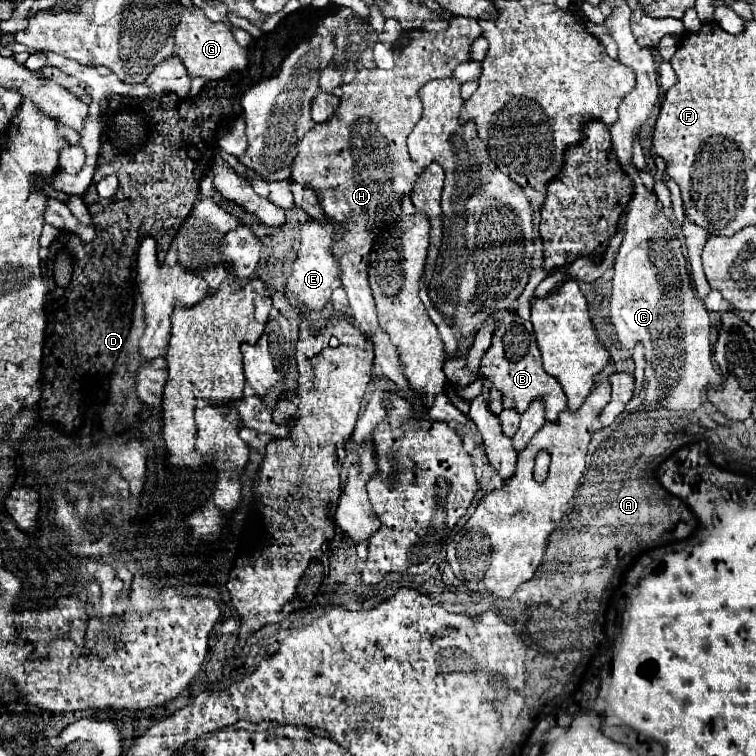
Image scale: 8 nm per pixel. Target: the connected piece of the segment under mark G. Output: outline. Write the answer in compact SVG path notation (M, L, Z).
M201 6L185 8L181 14L181 22L175 32L175 54L183 60L191 78L203 76L205 80L219 80L231 70L243 70L247 66L247 50L237 44L233 32L223 22L211 22Z

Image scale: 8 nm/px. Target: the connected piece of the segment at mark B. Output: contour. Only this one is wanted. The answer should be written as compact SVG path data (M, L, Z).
M501 310L497 314L491 314L487 318L487 324L495 324L497 328L495 328L495 332L491 336L489 350L481 358L479 370L481 370L481 374L485 374L489 378L489 382L497 390L503 392L503 406L505 408L515 408L519 412L525 412L527 406L531 404L531 400L543 398L545 400L545 418L547 420L557 420L559 412L567 408L567 398L565 398L557 378L549 376L543 370L541 354L537 350L535 334L531 330L531 322L523 320L517 312Z

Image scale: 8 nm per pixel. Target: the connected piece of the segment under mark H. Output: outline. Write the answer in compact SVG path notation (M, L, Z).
M453 16L445 32L420 29L400 36L397 46L409 64L393 66L391 70L359 70L353 82L341 86L343 96L333 118L315 124L301 138L299 152L289 166L293 180L321 192L325 214L337 222L347 222L343 240L333 244L333 254L341 266L341 282L347 290L353 318L375 344L373 376L387 376L397 386L399 396L413 394L413 400L421 404L423 410L425 398L409 388L409 380L401 370L401 354L397 354L389 334L385 334L377 322L375 302L367 284L367 260L379 230L399 218L399 196L409 194L419 176L419 170L413 166L407 152L407 136L423 112L417 90L429 80L449 78L457 64L469 60L469 46L477 36L481 36L477 20L461 16Z

